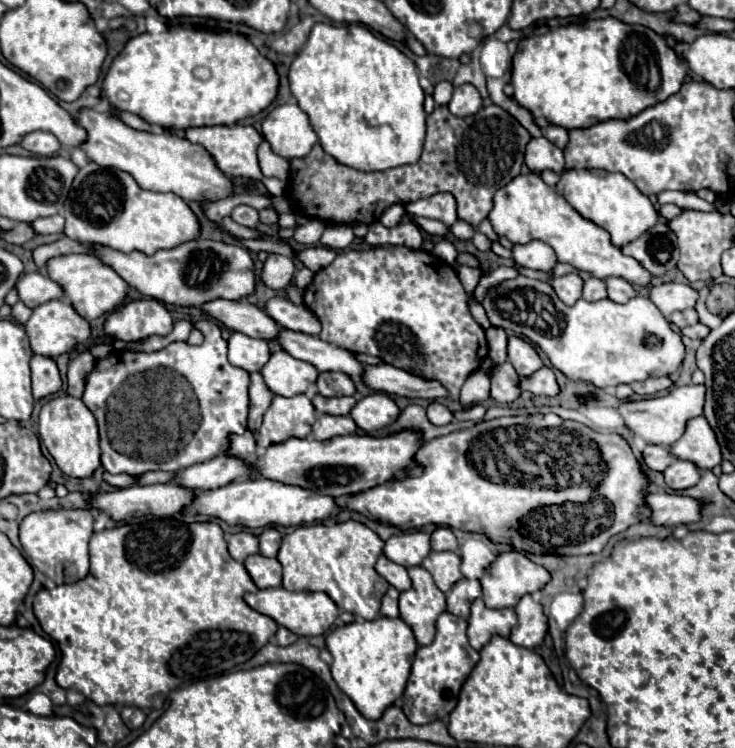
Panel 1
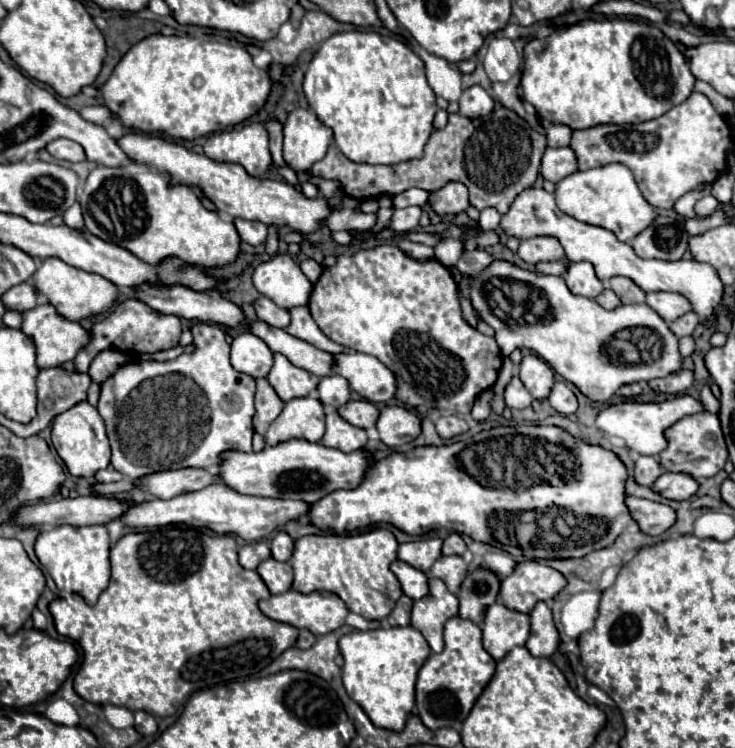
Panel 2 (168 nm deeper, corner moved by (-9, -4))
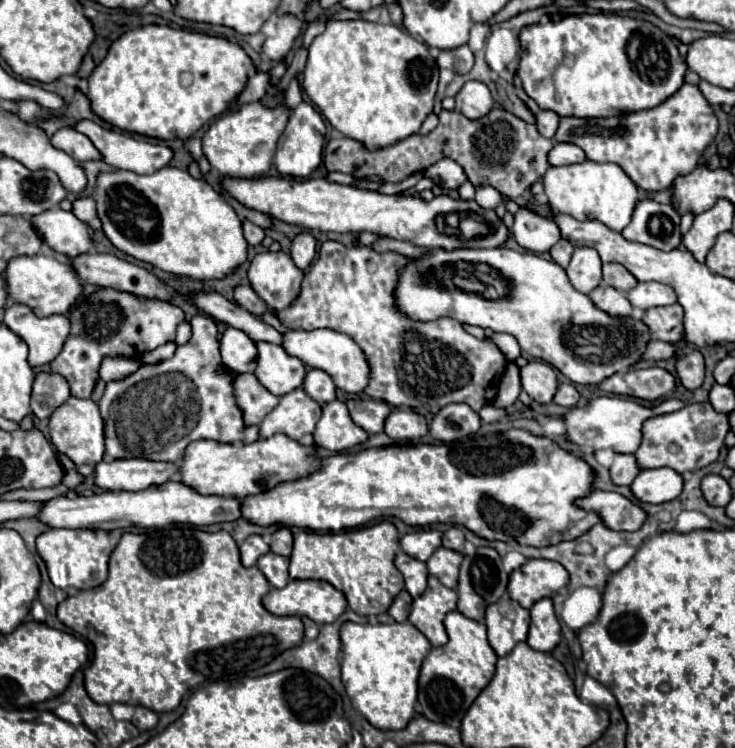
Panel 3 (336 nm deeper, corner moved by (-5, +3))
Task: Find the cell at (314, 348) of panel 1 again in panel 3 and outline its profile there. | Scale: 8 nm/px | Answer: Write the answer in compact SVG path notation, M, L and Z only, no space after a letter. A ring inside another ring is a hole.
M217 292L199 294L195 298L195 306L205 310L217 322L225 322L227 326L233 326L233 328L247 332L255 342L265 340L265 342L271 342L271 344L283 344L281 332L277 332L273 326L261 322L257 316L253 316L245 308L237 306L235 302L229 302L227 298L223 298Z

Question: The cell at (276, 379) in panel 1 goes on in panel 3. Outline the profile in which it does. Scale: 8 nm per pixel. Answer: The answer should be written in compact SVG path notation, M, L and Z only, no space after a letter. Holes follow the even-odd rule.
M259 342L257 344L257 380L275 396L285 396L303 386L305 364L299 358L289 356L281 346Z

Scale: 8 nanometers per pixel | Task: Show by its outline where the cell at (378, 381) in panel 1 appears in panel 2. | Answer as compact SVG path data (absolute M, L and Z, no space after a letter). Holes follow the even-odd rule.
M357 351L335 353L333 373L345 377L351 391L367 401L391 401L395 395L395 375L373 355Z

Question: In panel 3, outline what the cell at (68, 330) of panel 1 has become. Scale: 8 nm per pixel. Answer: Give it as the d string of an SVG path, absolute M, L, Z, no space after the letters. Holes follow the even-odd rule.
M19 302L7 306L3 322L27 342L31 366L45 366L57 358L71 332L71 322L67 316L57 314L39 318L29 306Z

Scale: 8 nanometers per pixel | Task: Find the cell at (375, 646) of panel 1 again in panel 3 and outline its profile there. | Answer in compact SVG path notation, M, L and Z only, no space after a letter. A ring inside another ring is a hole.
M409 622L355 624L341 626L343 662L341 680L353 706L379 730L403 730L415 714L417 676L423 658L429 654L429 640Z

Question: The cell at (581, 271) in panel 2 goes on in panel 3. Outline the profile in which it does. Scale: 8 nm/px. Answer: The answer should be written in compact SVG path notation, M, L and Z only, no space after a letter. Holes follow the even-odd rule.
M575 248L565 272L579 292L589 294L601 282L601 258L593 248Z

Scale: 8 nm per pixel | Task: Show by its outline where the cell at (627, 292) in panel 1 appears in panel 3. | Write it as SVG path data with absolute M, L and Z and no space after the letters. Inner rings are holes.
M603 264L603 284L613 286L621 292L629 292L631 288L637 286L637 280L621 264Z

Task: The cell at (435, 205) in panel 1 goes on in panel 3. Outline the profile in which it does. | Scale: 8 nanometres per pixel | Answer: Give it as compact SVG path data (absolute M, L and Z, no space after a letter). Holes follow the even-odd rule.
M443 158L441 162L427 168L425 176L431 178L435 184L441 184L441 188L445 190L457 190L467 180L461 166L457 166L457 162L453 162L451 158Z

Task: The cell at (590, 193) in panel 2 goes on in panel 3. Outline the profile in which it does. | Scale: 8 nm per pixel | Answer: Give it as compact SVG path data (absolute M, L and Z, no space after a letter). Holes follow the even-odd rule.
M585 160L581 164L571 166L551 166L543 176L543 184L551 208L569 214L577 220L599 220L615 232L621 232L631 222L633 210L639 202L635 182L625 174L625 170L611 162L597 164Z

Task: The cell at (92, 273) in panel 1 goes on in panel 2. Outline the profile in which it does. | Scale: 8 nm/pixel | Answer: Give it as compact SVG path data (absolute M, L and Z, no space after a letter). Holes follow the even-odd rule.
M49 257L39 265L39 269L33 273L33 287L39 295L47 297L47 301L57 309L57 315L69 321L81 321L85 317L103 313L117 299L117 287L111 281L107 281L101 275L71 267L57 257Z

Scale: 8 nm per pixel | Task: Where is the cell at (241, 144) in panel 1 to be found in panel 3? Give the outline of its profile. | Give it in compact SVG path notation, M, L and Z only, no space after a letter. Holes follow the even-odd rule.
M261 102L245 104L241 110L215 120L207 128L207 132L203 134L203 154L221 176L259 178L269 170L275 144L287 124L287 116L289 112L285 110L285 106L267 108Z

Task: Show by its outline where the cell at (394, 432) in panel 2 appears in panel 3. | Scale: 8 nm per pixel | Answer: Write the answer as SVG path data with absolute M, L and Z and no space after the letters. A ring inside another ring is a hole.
M393 408L385 418L385 430L393 440L417 440L427 434L427 422L421 414L405 408Z

